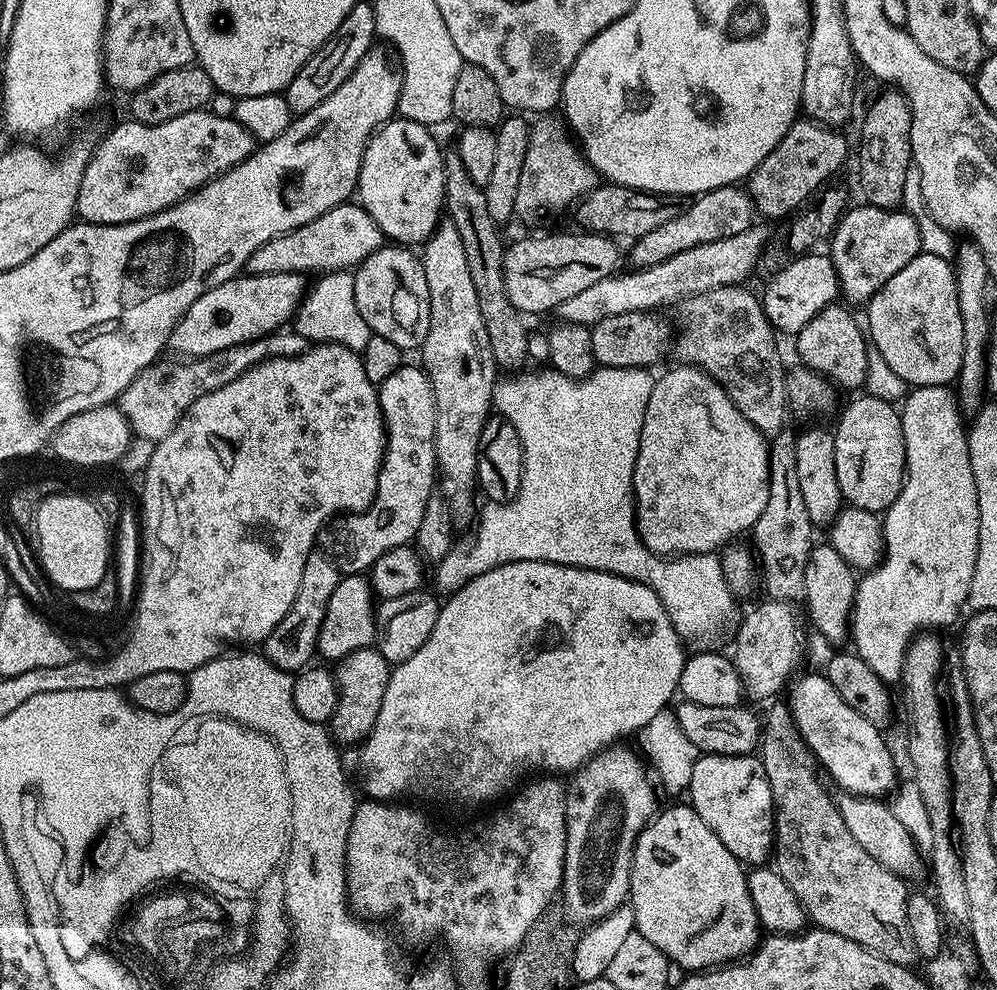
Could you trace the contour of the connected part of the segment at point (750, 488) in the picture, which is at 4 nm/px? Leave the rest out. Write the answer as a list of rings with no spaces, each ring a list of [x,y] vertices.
[[[675,366],[669,372],[657,375],[652,382],[650,402],[646,402],[646,418],[642,418],[642,438],[638,446],[638,458],[634,462],[634,498],[636,499],[636,529],[642,542],[660,556],[693,556],[703,552],[716,552],[731,545],[735,536],[747,533],[758,522],[762,509],[769,497],[769,450],[768,440],[734,406],[732,399],[724,392],[723,386],[714,377],[707,376],[699,368]]]

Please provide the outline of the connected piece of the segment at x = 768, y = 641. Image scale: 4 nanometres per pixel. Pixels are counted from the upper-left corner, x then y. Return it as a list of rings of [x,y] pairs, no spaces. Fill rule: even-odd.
[[[767,598],[761,600],[757,608],[752,608],[745,614],[744,621],[736,632],[736,653],[731,653],[730,659],[738,670],[745,693],[756,700],[771,701],[776,698],[771,696],[776,696],[784,687],[784,691],[789,687],[793,679],[792,670],[800,658],[804,636],[800,633],[795,603]]]

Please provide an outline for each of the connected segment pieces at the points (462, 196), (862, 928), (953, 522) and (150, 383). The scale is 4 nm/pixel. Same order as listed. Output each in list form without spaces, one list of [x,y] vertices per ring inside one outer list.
[[[455,146],[449,147],[444,152],[444,206],[447,219],[452,220],[454,226],[458,226],[462,247],[466,250],[466,266],[470,266],[470,278],[474,282],[474,290],[478,290],[478,307],[482,309],[482,322],[486,322],[486,334],[490,338],[490,350],[494,354],[496,367],[508,374],[515,373],[517,370],[523,369],[524,360],[529,359],[526,342],[530,328],[529,325],[524,325],[525,317],[514,306],[514,302],[510,302],[510,298],[506,294],[506,282],[504,281],[506,240],[500,237],[501,229],[494,222],[494,218],[490,218],[490,209],[486,203],[483,187],[478,182],[474,182],[474,178],[470,178],[466,165],[462,163],[460,152]]]
[[[776,703],[771,705],[768,720],[766,716],[762,724],[762,759],[774,809],[776,873],[794,890],[798,902],[802,902],[805,917],[815,927],[850,938],[850,942],[858,942],[858,946],[895,964],[915,965],[916,947],[906,922],[910,888],[901,877],[886,870],[886,866],[874,862],[858,846],[850,830],[846,830],[833,793],[828,793],[824,789],[825,781],[816,777],[817,769],[806,755],[804,741],[787,703]]]
[[[942,384],[913,387],[904,396],[899,414],[906,446],[904,485],[898,498],[894,498],[888,511],[883,513],[884,559],[859,577],[850,621],[851,647],[889,686],[903,677],[904,655],[917,636],[925,630],[936,630],[939,624],[954,623],[956,615],[965,611],[974,566],[978,562],[980,533],[978,490],[970,466],[966,416],[955,391]]]
[[[285,326],[269,336],[260,336],[245,344],[235,344],[213,356],[201,356],[189,362],[176,362],[180,364],[157,362],[142,370],[138,378],[130,382],[130,386],[120,396],[118,407],[124,411],[128,425],[139,439],[141,436],[144,440],[155,442],[166,438],[166,434],[170,434],[170,430],[174,430],[177,422],[184,417],[184,411],[204,394],[226,386],[226,382],[234,382],[234,378],[238,378],[243,372],[264,360],[297,356],[309,346],[310,341],[307,338]]]

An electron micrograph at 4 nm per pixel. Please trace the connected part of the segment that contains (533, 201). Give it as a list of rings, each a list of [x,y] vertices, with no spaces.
[[[548,114],[537,124],[531,125],[530,146],[526,146],[526,162],[522,165],[522,179],[518,181],[518,198],[516,199],[516,216],[532,220],[535,216],[544,216],[547,212],[560,212],[563,208],[571,209],[584,199],[593,188],[597,187],[598,177],[595,169],[588,164],[588,159],[578,147],[567,123],[555,115]]]

